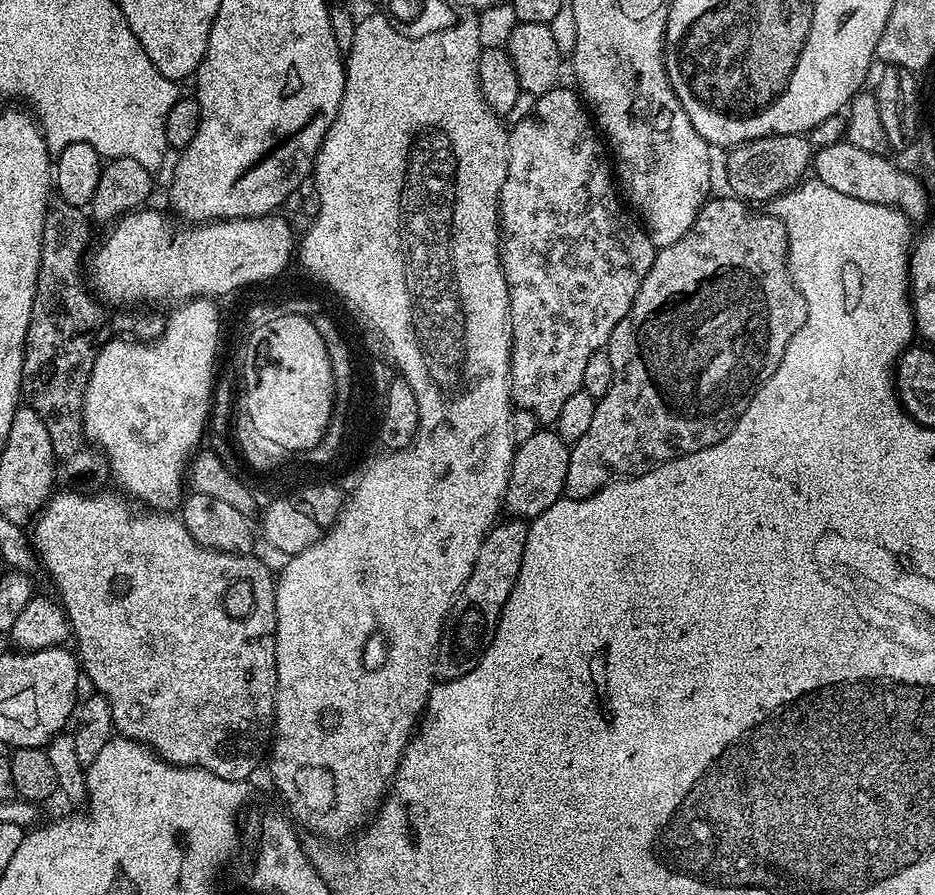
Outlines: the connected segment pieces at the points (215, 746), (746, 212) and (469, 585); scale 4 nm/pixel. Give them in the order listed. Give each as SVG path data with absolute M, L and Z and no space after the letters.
M80 490L68 491L72 492L57 491L55 495L49 499L48 503L40 509L30 528L30 539L39 563L42 565L42 568L44 564L45 570L52 575L52 580L56 583L57 590L60 591L58 600L66 615L68 615L68 621L72 627L74 644L76 640L74 648L78 653L83 675L87 677L87 679L89 676L89 678L92 679L93 686L96 687L93 689L95 689L99 695L105 696L110 702L113 729L115 729L119 735L125 736L127 740L137 740L140 744L144 745L144 747L152 749L160 759L165 760L168 764L176 764L179 768L201 768L210 774L214 774L218 778L226 778L227 780L247 781L247 776L259 766L260 759L262 759L263 756L265 759L266 749L269 747L274 735L276 687L278 686L278 670L276 669L276 580L274 579L274 572L271 572L271 570L256 557L256 554L239 556L233 552L216 552L213 548L203 548L198 542L194 542L194 538L190 538L190 530L186 530L186 526L175 515L169 514L164 510L153 510L147 506L141 506L137 501L129 498L127 495L121 494L119 491L111 490L112 492L108 492L109 490L101 490L95 494L85 494Z
M728 194L721 200L709 199L701 206L694 226L690 226L690 230L686 230L686 234L682 234L682 238L674 242L674 246L666 246L657 251L646 278L642 278L632 309L626 314L626 318L622 318L622 322L614 326L614 334L610 334L608 339L606 351L610 366L614 366L614 378L610 382L610 390L606 390L606 394L597 399L594 419L586 429L586 434L582 434L582 438L578 438L575 444L571 445L570 462L564 483L564 496L567 499L581 500L592 496L598 489L606 487L611 480L641 476L657 464L665 464L667 460L688 456L699 448L709 448L722 442L726 434L730 434L730 430L740 421L740 416L746 406L750 406L762 382L766 382L766 378L770 378L770 374L778 370L778 362L782 362L782 354L786 354L790 338L794 338L794 334L802 330L806 322L806 298L802 298L802 294L792 283L792 275L788 269L786 226L782 226L777 216L771 216L766 210L755 212L752 208L755 207Z
M508 518L505 524L497 523L489 530L478 550L474 570L452 604L440 644L436 648L434 672L441 681L466 675L490 646L506 598L510 598L510 590L514 590L514 582L518 582L518 570L522 570L522 554L526 550L527 537L528 524L520 518Z

